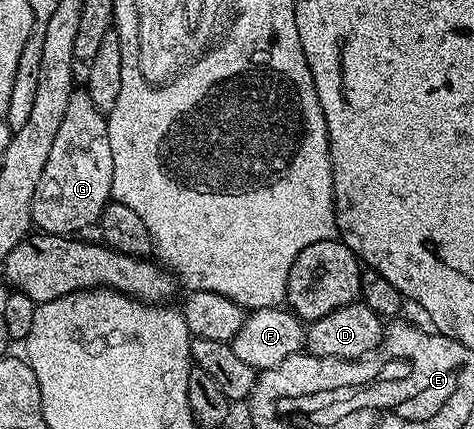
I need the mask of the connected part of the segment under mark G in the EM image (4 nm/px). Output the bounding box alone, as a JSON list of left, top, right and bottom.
[31,90,113,237]

